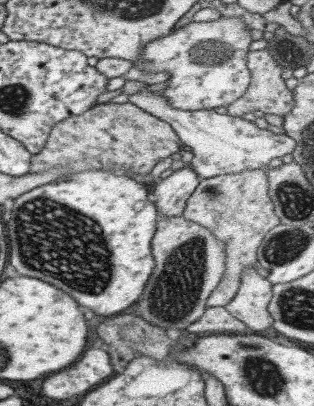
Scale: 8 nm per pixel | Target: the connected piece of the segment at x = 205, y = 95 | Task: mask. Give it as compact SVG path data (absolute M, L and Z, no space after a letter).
M220 17L218 20L193 20L170 35L156 39L144 47L133 63L143 74L168 72L170 85L161 93L182 110L227 107L247 91L250 70L247 67L248 46L252 42L250 30L238 17Z

